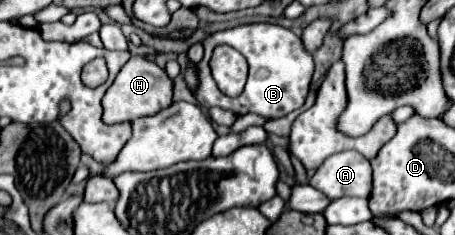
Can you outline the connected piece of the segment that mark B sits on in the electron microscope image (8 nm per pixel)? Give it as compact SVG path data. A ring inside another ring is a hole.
M248 23L248 25L238 25L234 29L216 31L216 33L208 35L202 41L202 45L204 45L204 57L200 63L196 63L198 85L196 85L196 89L192 89L192 95L196 97L196 101L202 107L206 107L206 109L222 107L236 115L258 113L268 119L278 119L304 105L308 87L310 87L310 79L312 79L312 71L314 71L314 61L312 61L312 55L304 49L302 39L296 37L290 29L272 25L272 23ZM222 43L240 51L250 65L246 87L240 93L240 97L234 97L234 99L220 93L220 89L216 87L216 83L212 79L210 67L208 67L212 49Z

